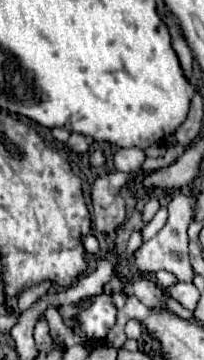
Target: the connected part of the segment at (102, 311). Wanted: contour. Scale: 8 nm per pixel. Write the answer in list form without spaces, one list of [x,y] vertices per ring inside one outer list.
[[[109,293],[85,297],[77,303],[79,313],[73,317],[75,321],[75,333],[85,333],[91,341],[105,341],[107,333],[115,325],[117,319],[117,307],[113,303],[113,297]]]

